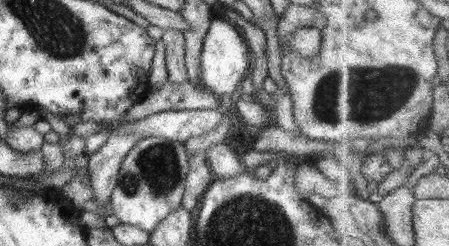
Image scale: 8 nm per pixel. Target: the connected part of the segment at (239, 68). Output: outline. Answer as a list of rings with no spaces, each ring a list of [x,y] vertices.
[[[212,18],[203,39],[200,57],[200,76],[204,82],[203,87],[219,96],[220,99],[226,95],[232,96],[234,91],[238,91],[242,80],[248,74],[248,66],[250,66],[249,48],[236,28],[237,26],[230,20]]]

